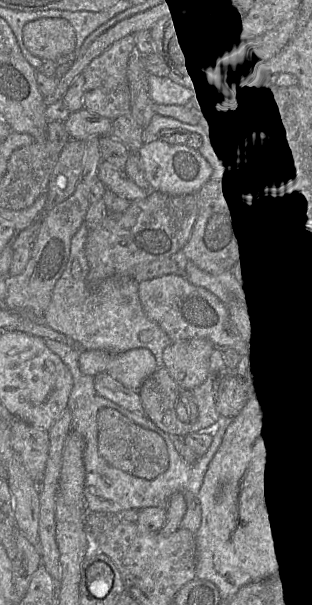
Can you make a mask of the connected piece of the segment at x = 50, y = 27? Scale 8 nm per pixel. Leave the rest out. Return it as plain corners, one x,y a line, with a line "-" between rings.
41,17
24,27
24,40
29,48
45,60
67,56
75,51
74,27
63,17

